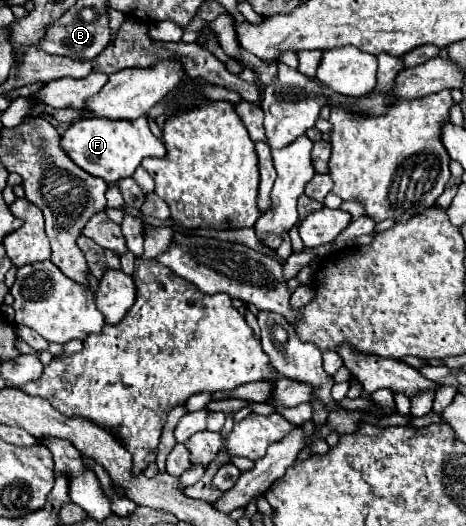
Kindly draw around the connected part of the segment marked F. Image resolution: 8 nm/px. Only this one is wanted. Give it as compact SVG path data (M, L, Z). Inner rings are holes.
M146 116L136 118L136 120L80 118L80 120L72 122L70 128L64 132L62 150L82 170L86 170L92 176L102 178L108 184L114 184L114 182L118 182L122 178L132 176L134 170L140 166L142 158L146 158L146 156L162 158L166 154L166 148L162 144L162 140L158 140L150 132Z

